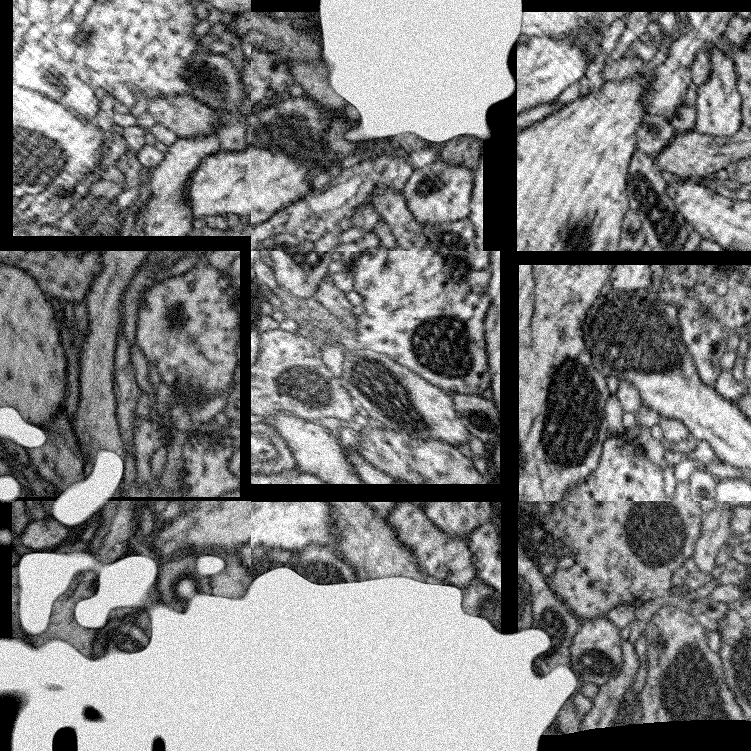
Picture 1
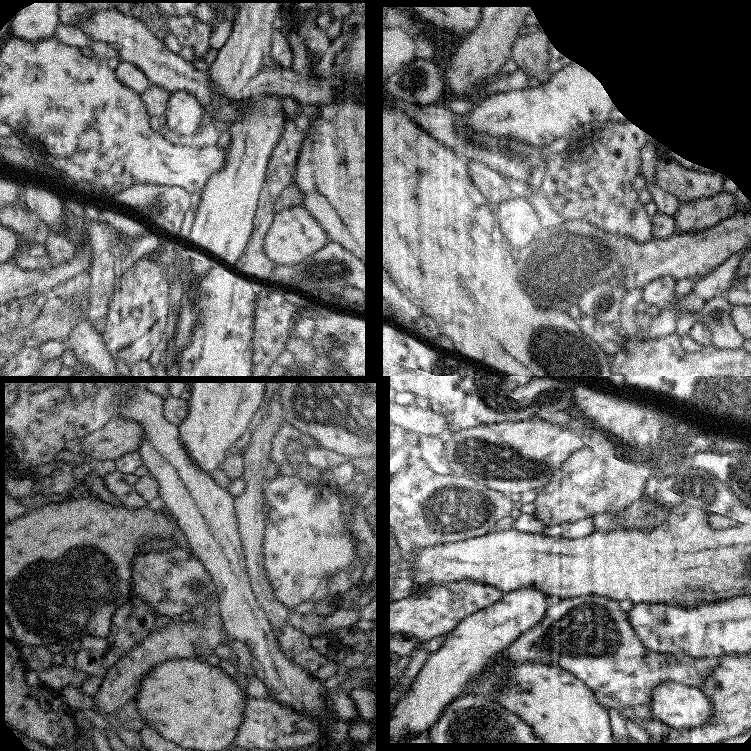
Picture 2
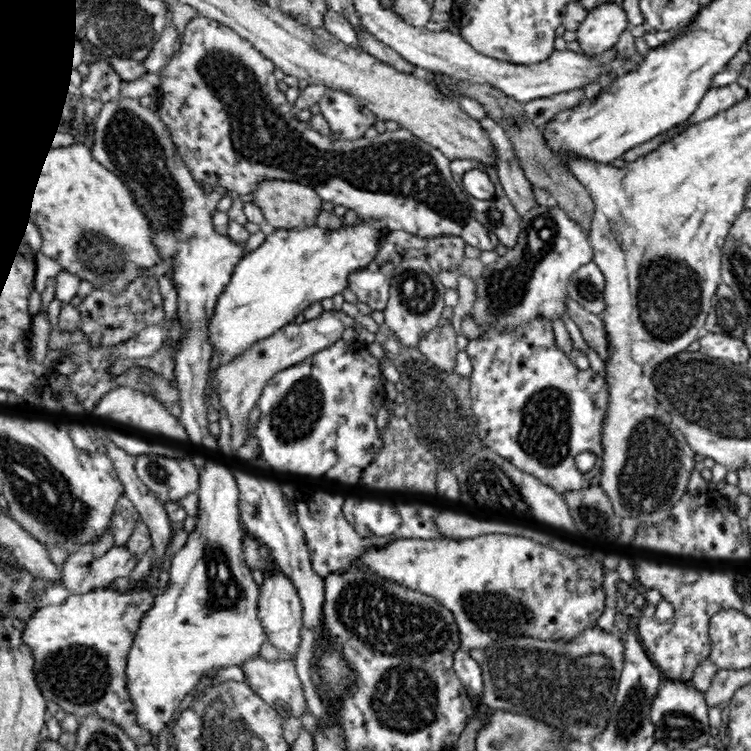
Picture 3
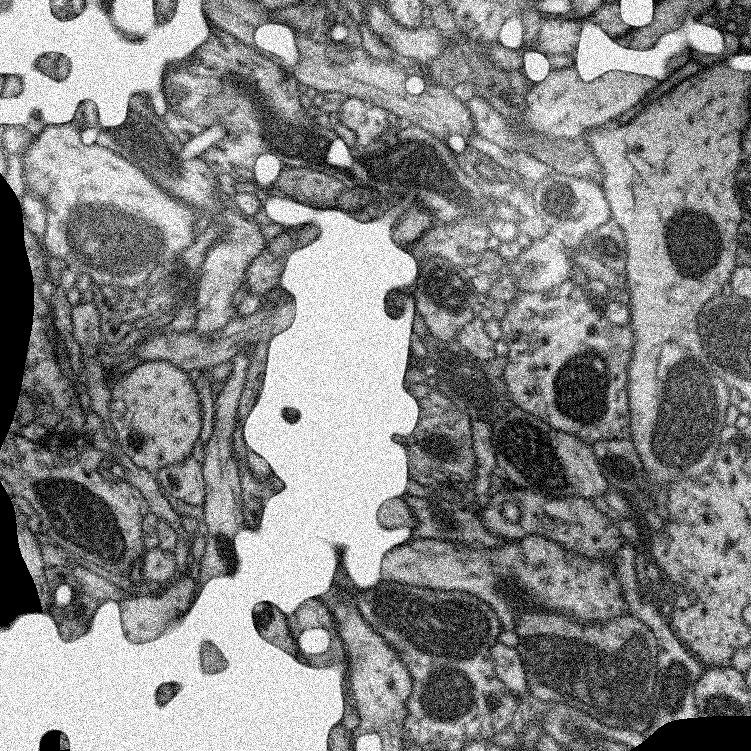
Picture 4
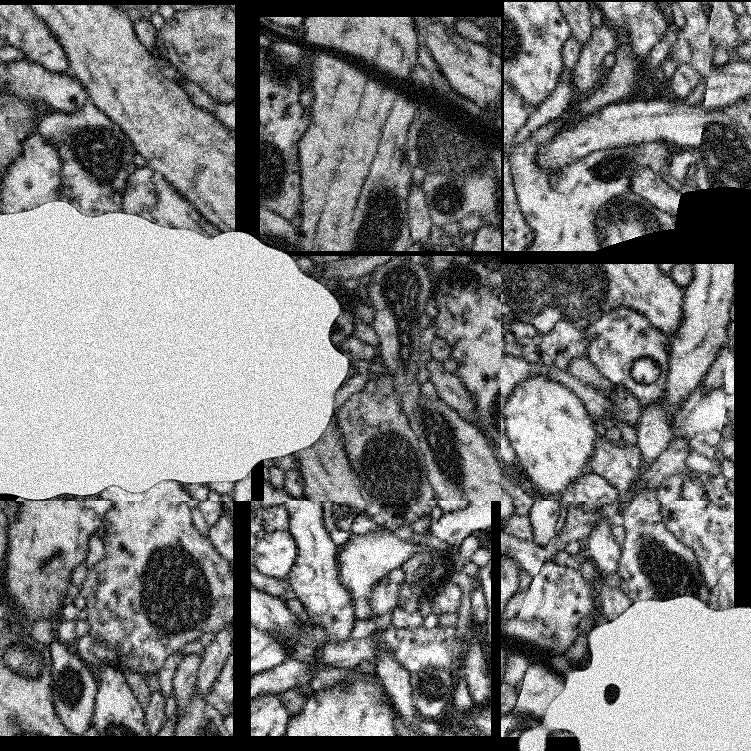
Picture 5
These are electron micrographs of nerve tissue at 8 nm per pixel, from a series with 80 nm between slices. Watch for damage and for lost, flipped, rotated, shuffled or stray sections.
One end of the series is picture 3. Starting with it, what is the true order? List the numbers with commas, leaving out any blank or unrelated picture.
3, 4, 1, 2, 5

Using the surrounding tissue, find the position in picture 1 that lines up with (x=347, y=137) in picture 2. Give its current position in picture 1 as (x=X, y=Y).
(x=585, y=141)

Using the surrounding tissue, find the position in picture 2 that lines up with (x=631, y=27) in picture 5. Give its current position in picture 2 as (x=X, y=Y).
(x=292, y=728)

